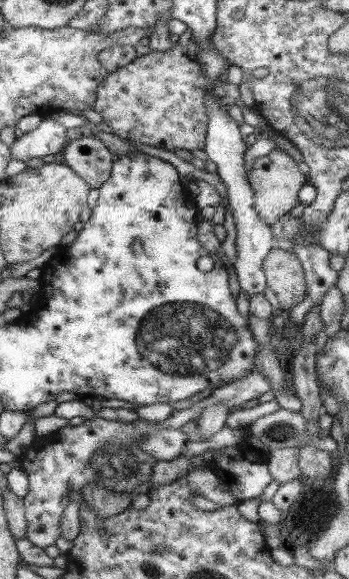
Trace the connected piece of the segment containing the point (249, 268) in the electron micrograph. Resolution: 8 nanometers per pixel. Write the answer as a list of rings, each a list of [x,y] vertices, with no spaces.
[[[205,89],[205,107],[209,121],[206,125],[206,143],[204,143],[204,153],[216,166],[216,175],[226,187],[226,196],[228,206],[232,210],[233,221],[235,223],[235,251],[236,260],[234,261],[234,269],[238,279],[239,289],[242,289],[248,297],[257,293],[263,293],[265,289],[265,278],[262,272],[262,260],[266,257],[268,250],[274,247],[275,240],[271,234],[271,228],[267,226],[256,214],[253,207],[254,194],[250,190],[247,174],[243,169],[244,155],[247,150],[246,145],[242,141],[238,125],[224,108],[219,107],[213,101],[211,89]]]

